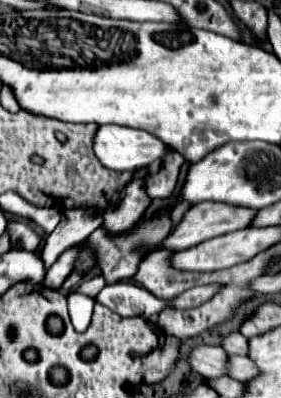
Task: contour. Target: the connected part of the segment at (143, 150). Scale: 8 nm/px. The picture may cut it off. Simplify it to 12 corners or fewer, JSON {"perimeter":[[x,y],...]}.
{"perimeter":[[99,127],[93,147],[113,171],[137,171],[171,151],[155,135]]}

